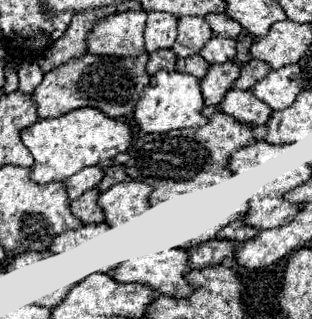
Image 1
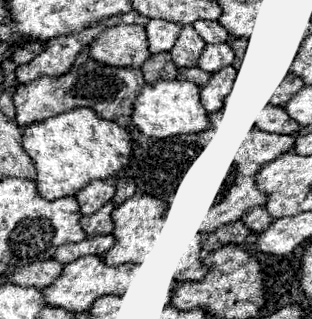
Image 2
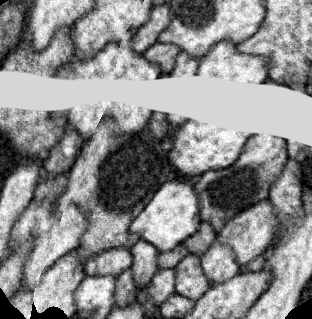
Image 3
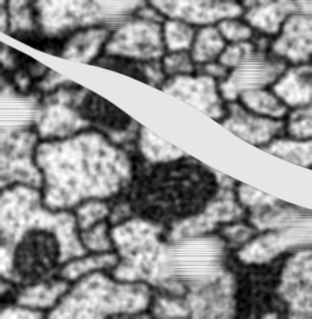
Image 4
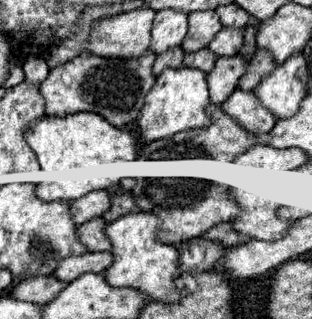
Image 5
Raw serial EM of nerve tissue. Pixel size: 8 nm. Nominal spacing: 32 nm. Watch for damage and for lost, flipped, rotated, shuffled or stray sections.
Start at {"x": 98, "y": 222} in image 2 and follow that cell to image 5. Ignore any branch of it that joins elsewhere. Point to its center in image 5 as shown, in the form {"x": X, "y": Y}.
{"x": 93, "y": 235}

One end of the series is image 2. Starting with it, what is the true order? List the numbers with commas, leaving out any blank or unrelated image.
2, 4, 3, 1, 5

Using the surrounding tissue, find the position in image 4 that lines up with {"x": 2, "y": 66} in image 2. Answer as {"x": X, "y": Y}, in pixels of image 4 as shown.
{"x": 18, "y": 77}

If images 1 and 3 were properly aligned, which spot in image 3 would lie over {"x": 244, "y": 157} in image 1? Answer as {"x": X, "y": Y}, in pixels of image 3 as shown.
{"x": 80, "y": 223}

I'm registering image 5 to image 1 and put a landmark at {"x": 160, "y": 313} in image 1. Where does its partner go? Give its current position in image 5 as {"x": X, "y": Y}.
{"x": 154, "y": 318}

